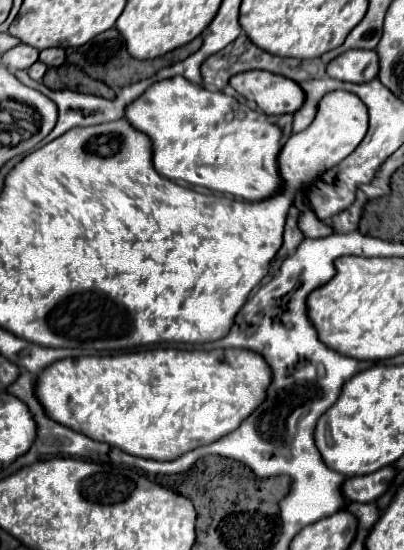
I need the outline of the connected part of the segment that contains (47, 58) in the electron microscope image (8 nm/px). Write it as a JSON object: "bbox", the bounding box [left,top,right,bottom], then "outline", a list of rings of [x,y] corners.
{"bbox":[39,47,65,67],"outline":[[[53,47],[53,49],[45,49],[39,53],[39,61],[45,63],[47,67],[59,67],[65,63],[65,51],[61,47]]]}

